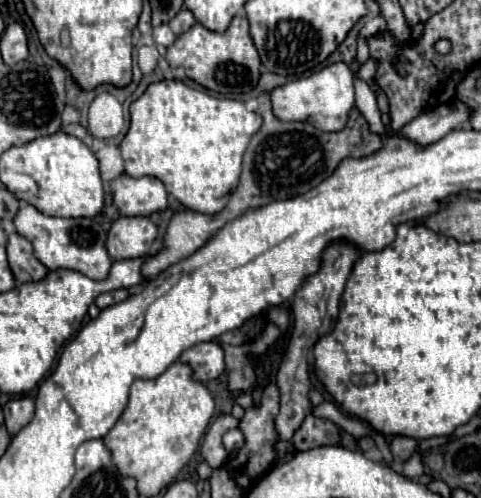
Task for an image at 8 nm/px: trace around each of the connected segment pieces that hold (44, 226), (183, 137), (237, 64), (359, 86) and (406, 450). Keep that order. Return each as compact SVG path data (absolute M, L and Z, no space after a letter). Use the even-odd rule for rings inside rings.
M33 205L21 207L15 215L13 223L17 225L19 235L27 237L35 247L35 257L47 267L47 269L71 269L81 271L83 275L91 279L103 279L107 277L111 269L111 257L107 253L107 239L101 231L101 225L93 219L63 219L63 217L47 217L41 211L37 211Z
M159 81L151 83L147 91L131 105L131 125L121 141L121 157L125 161L125 173L129 177L157 177L163 181L167 193L181 201L187 209L213 215L219 213L231 193L237 189L243 153L249 139L259 131L263 119L247 111L241 101L217 99L201 89L193 89L181 81Z
M237 15L225 33L215 33L205 29L201 23L195 23L187 33L179 35L177 41L167 49L167 63L175 67L183 67L185 75L199 85L223 93L223 95L239 95L249 93L259 83L259 55L255 43L249 35L247 17Z
M355 79L355 105L363 113L363 117L367 119L371 133L377 133L381 137L389 137L389 131L385 129L385 125L381 121L381 111L377 107L375 93L371 91L371 87L365 81L359 81L359 79Z
M393 437L389 447L391 447L391 453L393 453L393 459L397 463L403 463L403 461L407 461L415 453L417 441L411 439L411 437Z

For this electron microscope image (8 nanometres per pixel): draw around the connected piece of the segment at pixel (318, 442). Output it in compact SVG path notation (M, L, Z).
M313 411L307 413L301 427L291 437L291 445L295 447L295 451L307 451L313 447L339 445L339 443L341 443L341 435L337 425L329 419L315 417Z

